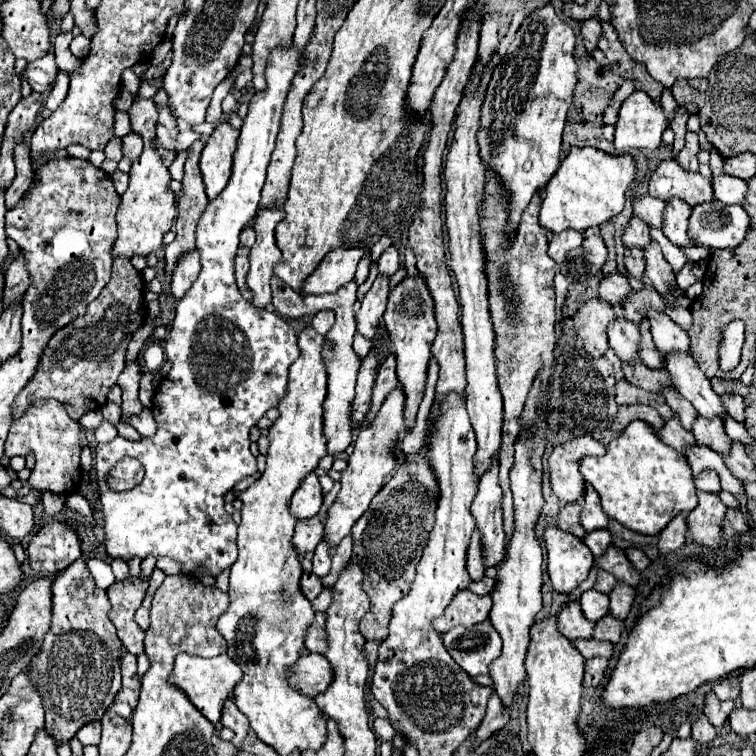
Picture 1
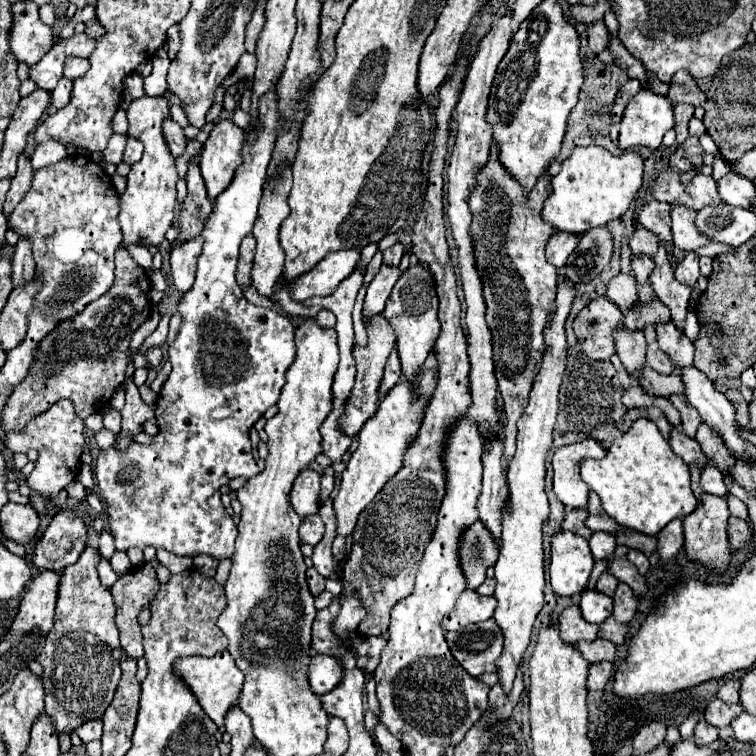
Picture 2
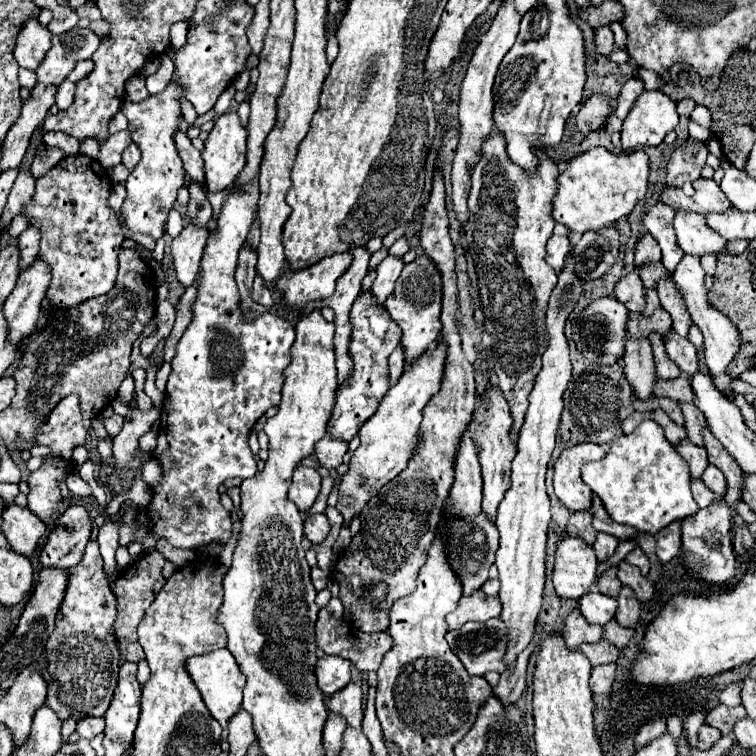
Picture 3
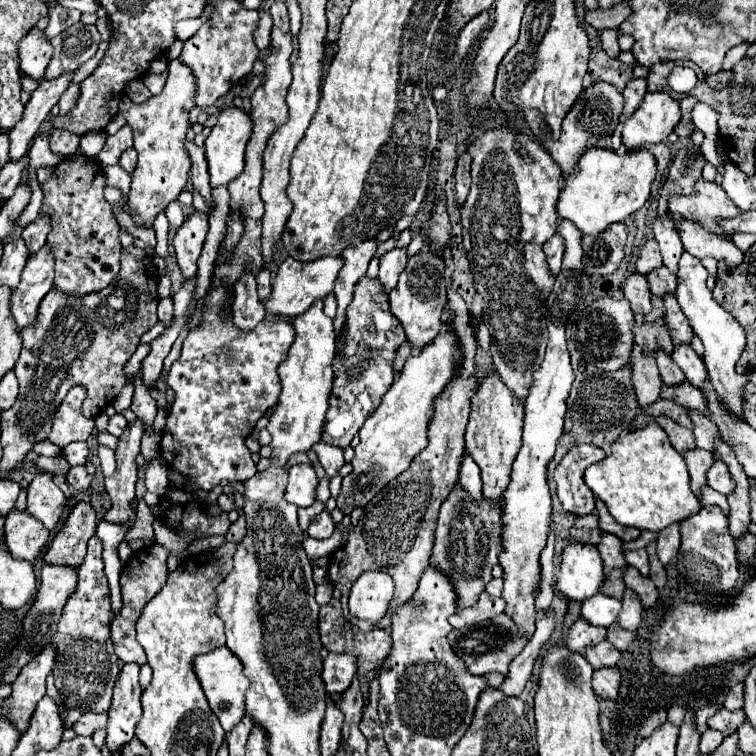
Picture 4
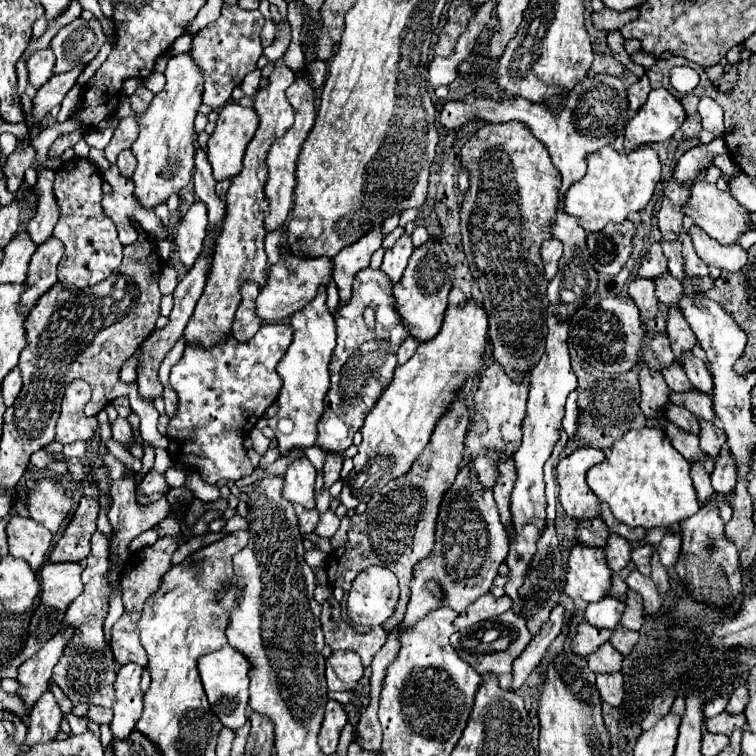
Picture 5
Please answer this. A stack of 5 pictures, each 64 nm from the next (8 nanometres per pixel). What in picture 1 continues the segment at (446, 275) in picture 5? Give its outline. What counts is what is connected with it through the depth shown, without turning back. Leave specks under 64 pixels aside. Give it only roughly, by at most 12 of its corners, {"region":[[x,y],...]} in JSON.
{"region":[[404,278],[384,324],[406,396],[408,428],[424,398],[436,336],[426,282]]}

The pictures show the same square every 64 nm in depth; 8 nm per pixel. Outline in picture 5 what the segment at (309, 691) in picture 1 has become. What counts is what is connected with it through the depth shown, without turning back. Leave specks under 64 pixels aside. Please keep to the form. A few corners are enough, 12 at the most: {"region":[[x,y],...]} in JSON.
{"region":[[356,652],[326,660],[328,690],[354,690],[362,678]]}

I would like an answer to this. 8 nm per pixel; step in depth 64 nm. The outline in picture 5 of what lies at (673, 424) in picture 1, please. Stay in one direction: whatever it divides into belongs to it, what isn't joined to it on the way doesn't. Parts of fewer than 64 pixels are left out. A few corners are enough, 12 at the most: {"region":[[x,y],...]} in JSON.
{"region":[[712,456],[690,464],[696,498],[706,504],[714,488]]}

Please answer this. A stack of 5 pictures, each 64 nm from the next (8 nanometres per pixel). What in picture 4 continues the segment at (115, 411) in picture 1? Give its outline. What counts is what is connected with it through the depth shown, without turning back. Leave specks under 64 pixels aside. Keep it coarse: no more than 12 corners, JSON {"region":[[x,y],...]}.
{"region":[[114,414],[108,422],[108,432],[120,436],[128,422],[122,414]]}

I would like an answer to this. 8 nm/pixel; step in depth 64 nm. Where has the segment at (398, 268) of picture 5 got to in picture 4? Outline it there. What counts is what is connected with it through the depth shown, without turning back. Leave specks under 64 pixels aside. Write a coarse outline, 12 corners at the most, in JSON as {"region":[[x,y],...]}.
{"region":[[406,248],[380,258],[378,280],[384,292],[396,288],[406,266]]}

